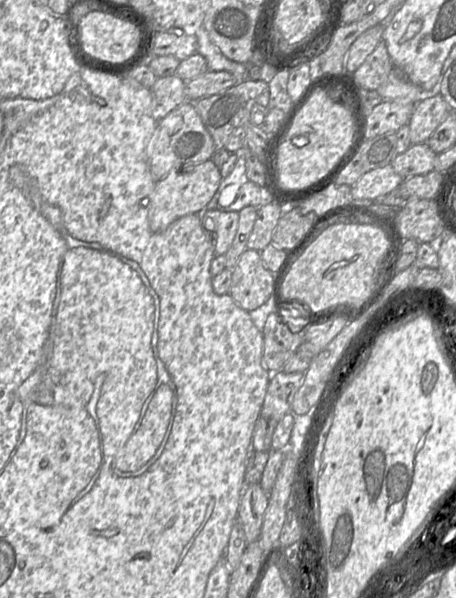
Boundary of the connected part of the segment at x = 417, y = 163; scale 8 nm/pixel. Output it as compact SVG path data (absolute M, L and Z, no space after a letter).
M414 144L404 153L396 155L391 165L403 180L434 170L437 154L426 144Z

